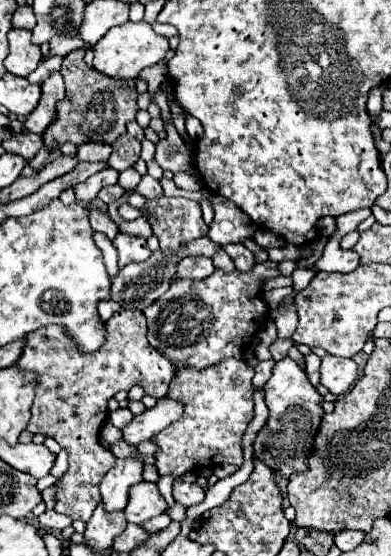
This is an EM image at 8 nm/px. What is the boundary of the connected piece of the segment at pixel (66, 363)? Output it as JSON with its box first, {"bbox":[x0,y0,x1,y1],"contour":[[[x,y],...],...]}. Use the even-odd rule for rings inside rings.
{"bbox":[16,309,174,523],"contour":[[[120,309],[104,323],[104,329],[104,345],[96,353],[80,353],[74,341],[68,339],[64,327],[40,327],[26,335],[28,347],[24,347],[24,355],[16,363],[20,369],[36,371],[40,379],[28,431],[52,437],[68,451],[70,467],[56,483],[54,511],[84,523],[90,521],[92,511],[100,503],[100,479],[116,465],[116,457],[98,443],[100,427],[108,417],[108,401],[118,391],[130,391],[134,385],[140,385],[146,395],[162,399],[166,397],[174,371],[172,363],[148,343],[144,313]]]}

